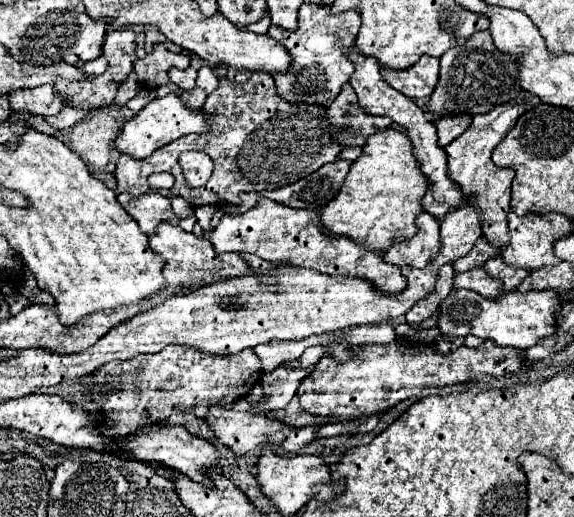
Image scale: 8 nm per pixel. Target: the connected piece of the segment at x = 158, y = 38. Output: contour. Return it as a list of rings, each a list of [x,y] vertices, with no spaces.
[[[143,28],[143,32],[145,32],[145,50],[147,52],[151,52],[151,46],[153,44],[163,44],[171,52],[179,52],[181,50],[177,44],[171,44],[157,28]]]

